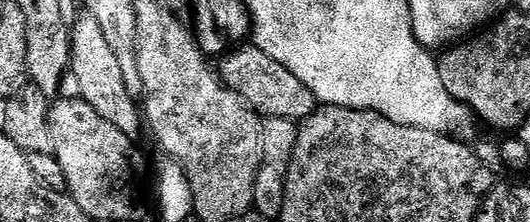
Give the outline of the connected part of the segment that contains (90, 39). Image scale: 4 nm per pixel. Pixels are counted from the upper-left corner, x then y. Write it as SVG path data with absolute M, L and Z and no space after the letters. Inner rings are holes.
M83 17L84 19L73 20L70 28L70 70L81 84L82 99L104 121L109 121L111 125L116 125L120 133L124 133L129 139L137 140L138 134L144 131L144 111L139 100L134 98L125 85L124 72L117 60L116 49L108 45L104 32L100 29L96 19Z

